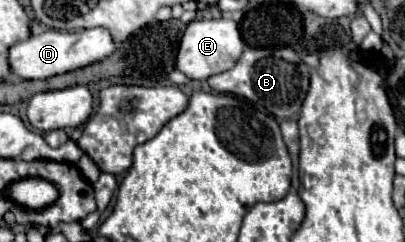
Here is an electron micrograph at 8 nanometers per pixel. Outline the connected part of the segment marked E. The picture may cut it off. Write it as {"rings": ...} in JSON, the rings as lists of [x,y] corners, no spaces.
{"rings":[[[195,19],[187,25],[179,49],[175,67],[185,73],[189,79],[209,79],[211,75],[217,75],[221,71],[227,71],[237,63],[243,51],[243,41],[237,29],[237,23],[231,19]]]}

